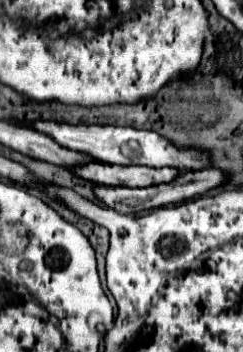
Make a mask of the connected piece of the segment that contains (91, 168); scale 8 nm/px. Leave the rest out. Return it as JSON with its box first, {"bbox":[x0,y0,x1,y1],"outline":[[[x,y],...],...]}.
{"bbox":[75,163,179,187],"outline":[[[89,163],[83,167],[75,167],[75,175],[89,179],[99,185],[109,185],[109,187],[151,187],[151,185],[161,185],[161,183],[171,183],[177,175],[179,169],[175,167],[141,167],[141,165],[109,165],[109,163]]]}

